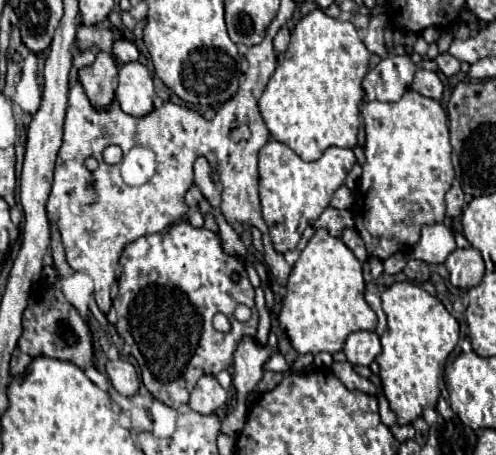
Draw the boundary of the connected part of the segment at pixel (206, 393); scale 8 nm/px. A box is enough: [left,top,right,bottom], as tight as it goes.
[190,375,226,413]

